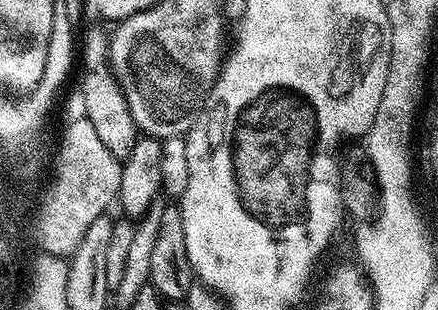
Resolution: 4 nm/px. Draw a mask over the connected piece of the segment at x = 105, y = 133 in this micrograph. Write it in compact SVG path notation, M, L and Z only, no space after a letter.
M90 30L86 34L86 47L81 47L80 62L83 62L82 70L82 106L84 117L96 128L100 140L112 156L119 160L125 160L132 156L132 148L136 148L140 131L136 120L132 120L132 112L128 108L126 91L118 79L114 77L114 71L110 69L108 62L108 38L98 30Z

